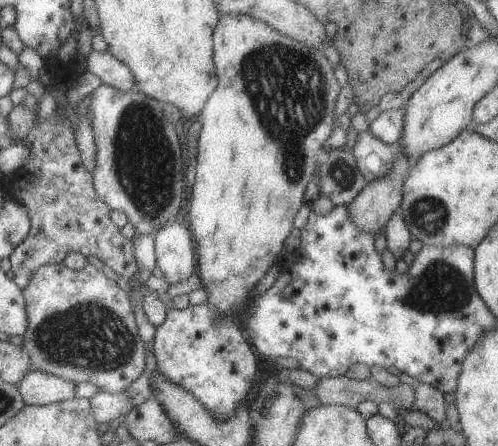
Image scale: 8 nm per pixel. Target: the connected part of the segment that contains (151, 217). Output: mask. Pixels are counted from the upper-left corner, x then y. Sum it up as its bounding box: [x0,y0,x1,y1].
[91,83,183,235]

